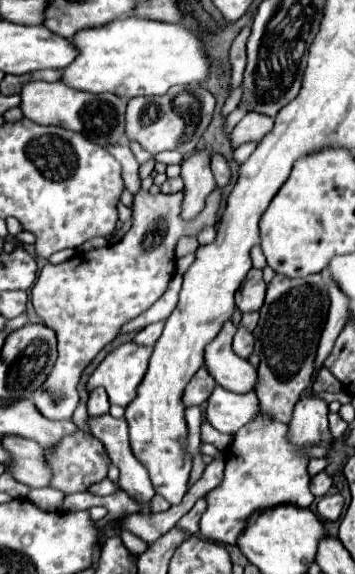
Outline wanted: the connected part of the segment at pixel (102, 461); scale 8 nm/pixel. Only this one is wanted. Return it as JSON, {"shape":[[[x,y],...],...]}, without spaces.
{"shape":[[[79,430],[71,436],[65,436],[55,450],[49,450],[47,452],[47,462],[51,464],[51,470],[53,470],[51,486],[65,492],[65,494],[73,494],[73,492],[85,492],[91,484],[101,482],[103,478],[107,478],[109,458],[105,454],[103,444],[99,440],[95,440],[95,436],[83,434]]]}

